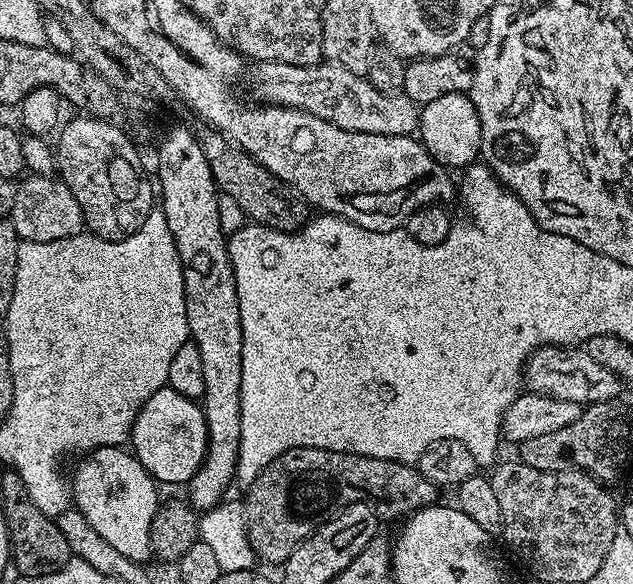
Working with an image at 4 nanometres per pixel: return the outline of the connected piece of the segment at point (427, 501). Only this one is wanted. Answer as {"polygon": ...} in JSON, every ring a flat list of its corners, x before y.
{"polygon":[[301,447,280,455,271,465,265,467,257,475,256,481,246,486,245,493,247,502,242,502,241,515,247,520,249,543,260,562,268,561,269,564,279,567,324,521,330,521,351,505,384,501,387,505,396,505,403,515,410,515,436,504,440,500,441,489,429,479,425,479,425,475,421,475,414,464,406,461,386,461,363,457,361,454,331,453]]}

